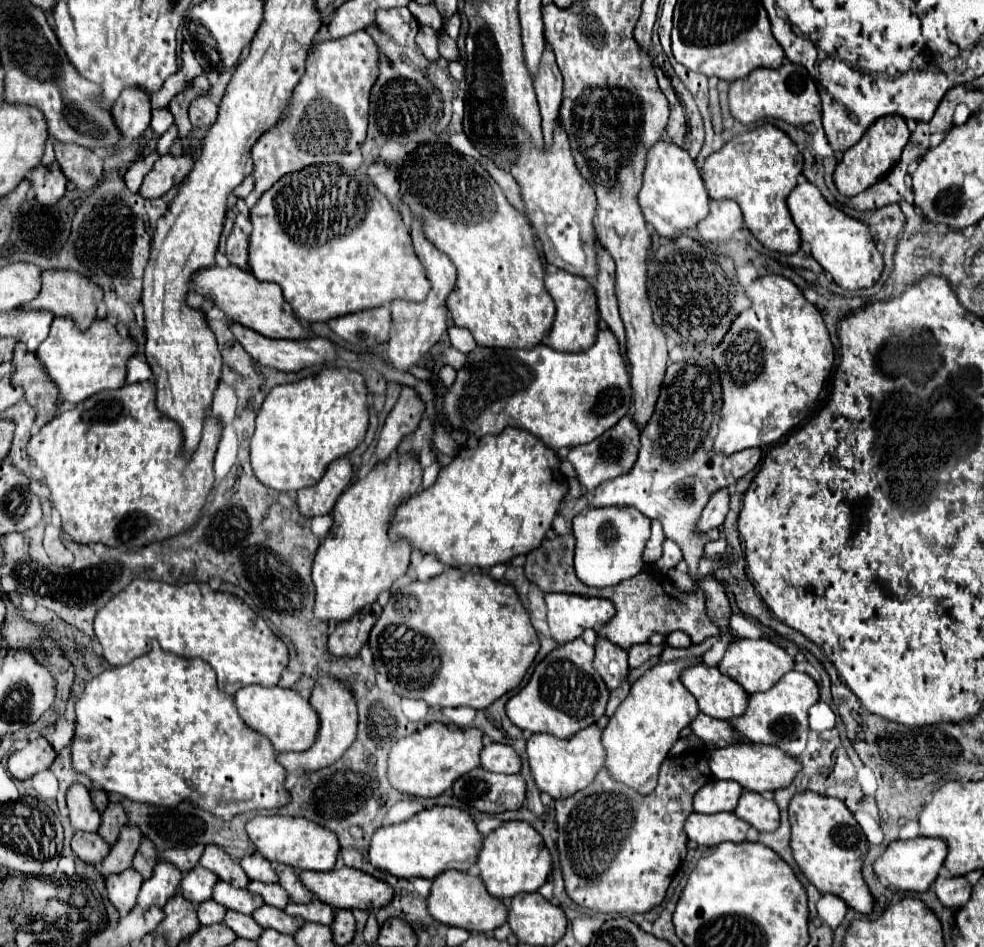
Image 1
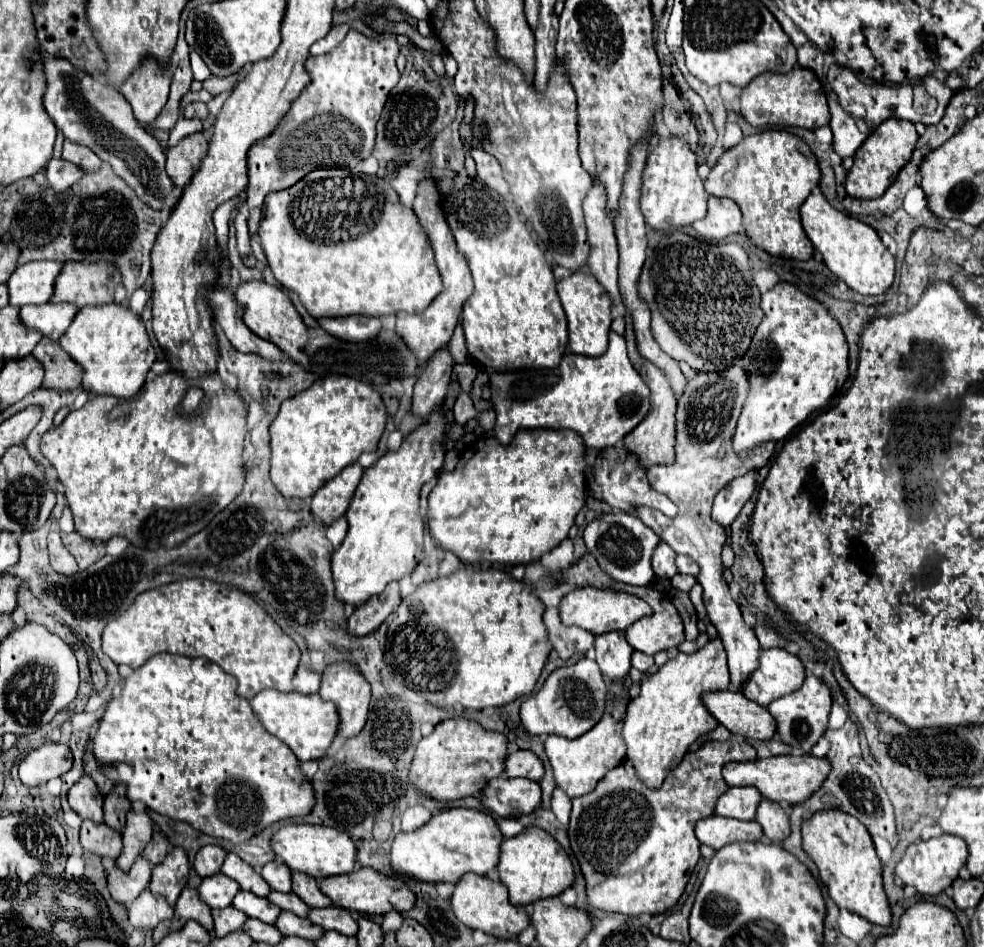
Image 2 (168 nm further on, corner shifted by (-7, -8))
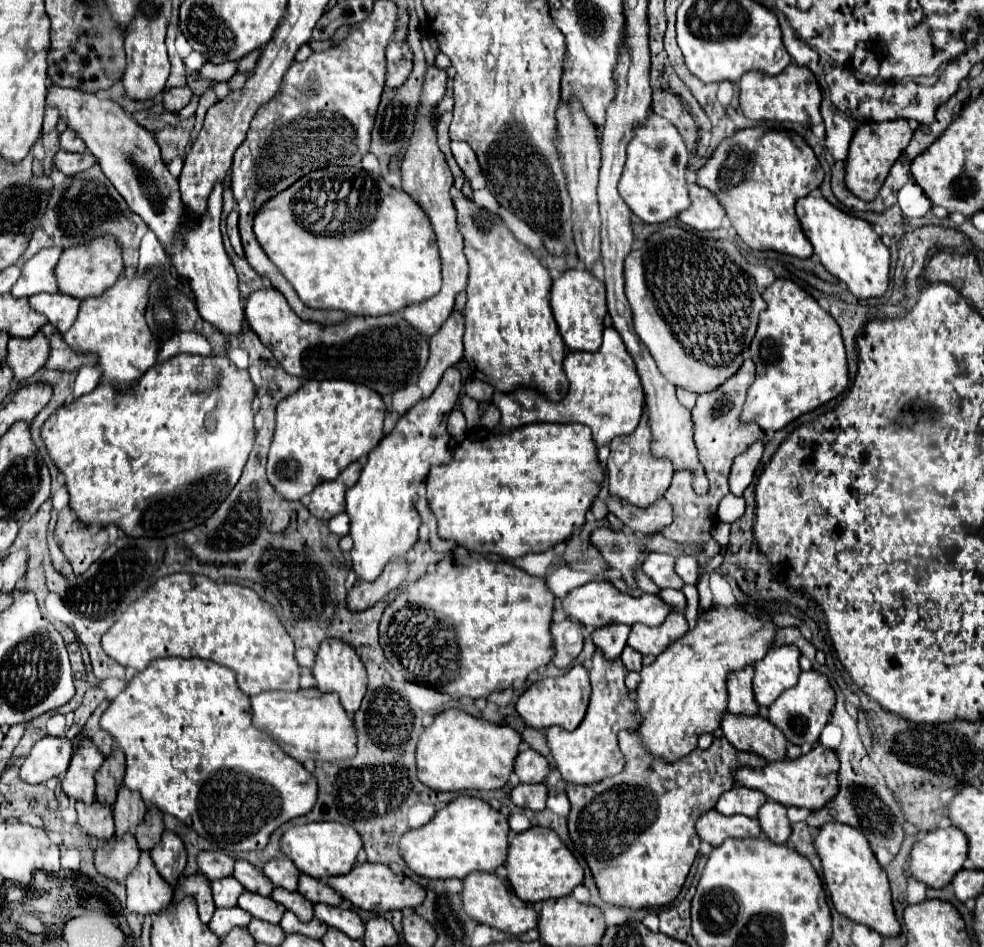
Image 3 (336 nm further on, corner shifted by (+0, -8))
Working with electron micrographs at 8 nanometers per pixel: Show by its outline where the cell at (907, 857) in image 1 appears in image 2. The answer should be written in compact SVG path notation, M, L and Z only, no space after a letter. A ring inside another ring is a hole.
M943 833L929 841L919 841L909 845L903 859L895 867L895 877L905 887L907 885L915 887L919 895L939 895L945 887L953 883L959 869L965 865L965 859L967 859L967 845L963 843L963 839Z

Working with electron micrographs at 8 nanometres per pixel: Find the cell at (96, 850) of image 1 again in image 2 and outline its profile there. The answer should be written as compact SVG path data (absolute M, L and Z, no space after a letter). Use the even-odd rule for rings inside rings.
M83 821L81 845L85 853L99 855L101 859L117 859L121 853L121 835L109 829L105 823L95 825L93 821Z

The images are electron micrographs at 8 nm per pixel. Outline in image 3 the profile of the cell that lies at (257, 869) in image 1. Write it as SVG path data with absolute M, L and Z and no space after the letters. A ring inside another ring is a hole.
M278 857L278 859L268 861L264 865L264 875L274 883L274 887L284 887L288 891L298 889L300 871L296 869L296 865L292 865L288 857Z

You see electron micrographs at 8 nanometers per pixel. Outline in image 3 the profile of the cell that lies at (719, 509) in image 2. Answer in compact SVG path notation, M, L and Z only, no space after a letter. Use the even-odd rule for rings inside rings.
M756 441L756 445L748 447L744 453L736 457L730 471L730 493L742 495L742 491L750 485L754 471L762 459L762 451L764 451L764 441Z

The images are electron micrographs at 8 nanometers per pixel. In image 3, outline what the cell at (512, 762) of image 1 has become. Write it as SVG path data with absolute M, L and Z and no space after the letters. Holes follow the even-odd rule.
M522 749L516 757L516 765L514 765L514 773L518 775L518 779L522 783L544 783L546 775L550 773L550 765L546 761L544 755L540 755L534 749Z

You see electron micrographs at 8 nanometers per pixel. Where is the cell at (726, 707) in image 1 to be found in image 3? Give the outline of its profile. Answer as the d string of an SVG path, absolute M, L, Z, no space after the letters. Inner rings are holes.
M726 713L722 719L724 737L738 751L752 751L768 761L784 761L788 739L764 717L738 717Z

